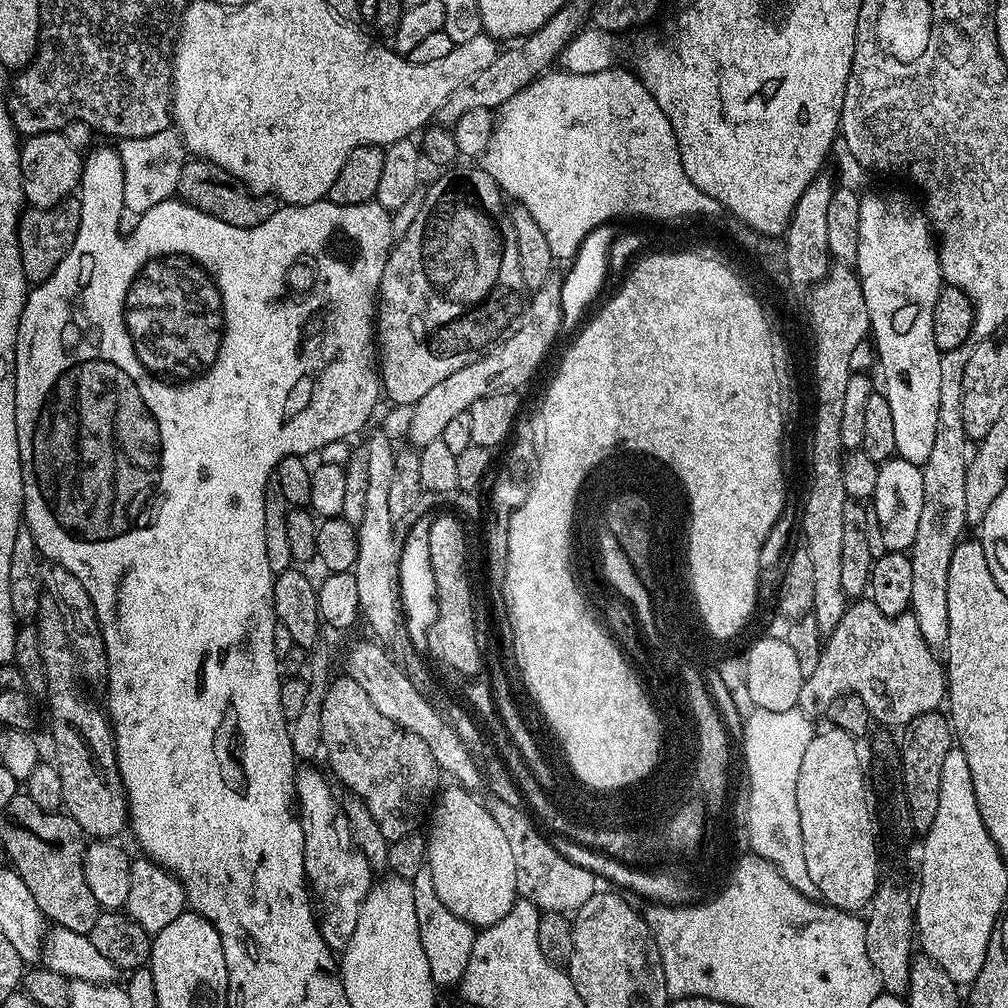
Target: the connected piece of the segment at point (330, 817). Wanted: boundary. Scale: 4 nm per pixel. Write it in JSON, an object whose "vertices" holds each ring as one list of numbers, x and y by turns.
{"vertices":[[301,767,296,774,296,802,304,831,305,879,312,895,319,932,328,948,340,952,354,934,358,910,374,882,374,872,368,859,356,847,348,817,328,785,329,777,325,776,316,768]]}

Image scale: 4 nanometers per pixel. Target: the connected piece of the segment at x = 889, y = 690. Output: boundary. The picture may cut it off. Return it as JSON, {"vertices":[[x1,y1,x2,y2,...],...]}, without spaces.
{"vertices":[[860,598,849,603,844,609,838,626,827,633,820,650,820,661,814,674,805,676,802,690,798,694,798,707,808,717,823,717,834,698,854,693,862,702,866,702,866,710,873,721,889,724,899,729,901,726,918,718,918,714,937,711,945,703,948,691,948,678,943,663,936,661,937,653,925,640,920,639,918,622,910,614,902,616,884,616,878,606,874,606,871,598]]}

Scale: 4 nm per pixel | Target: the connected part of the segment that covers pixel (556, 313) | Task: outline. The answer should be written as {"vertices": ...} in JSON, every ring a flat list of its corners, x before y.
{"vertices":[[550,274,540,284,535,285,530,303,522,316,522,323,515,330,508,333,503,341,491,348,478,362,470,362,470,366,462,366,462,370,454,370,454,374,438,386,433,386,416,404,411,405,412,417,408,420,409,445,422,449,430,442,440,439,442,430,457,414,468,411,478,398,484,398,495,392,512,392,520,388,540,368,544,355,552,348,556,335,562,332,562,284,561,277]]}

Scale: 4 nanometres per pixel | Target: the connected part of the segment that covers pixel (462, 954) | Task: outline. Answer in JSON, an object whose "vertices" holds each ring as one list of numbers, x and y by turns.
{"vertices":[[425,870,411,879,414,890,414,910,418,914,418,934,422,938,422,950,426,950,426,962,430,965,430,978,441,989,459,985,462,974,466,970,466,962,470,962,470,950,476,941,473,925,462,918,450,914,446,906,434,894,434,882]]}

